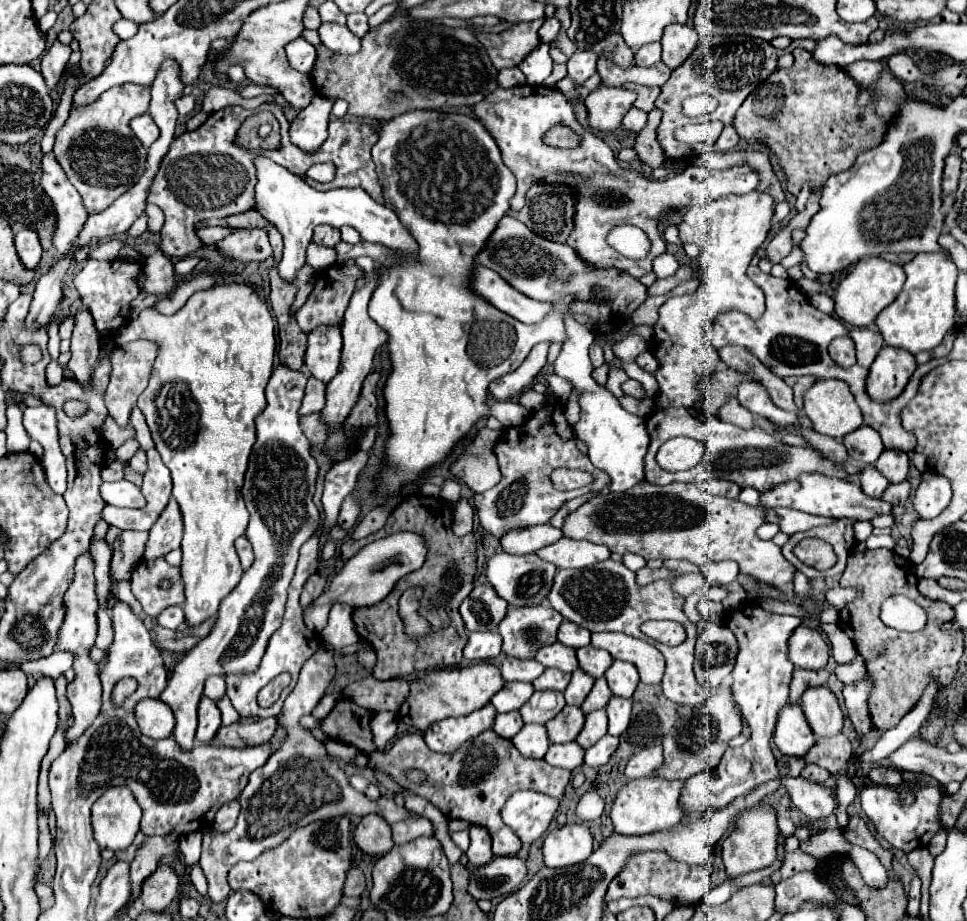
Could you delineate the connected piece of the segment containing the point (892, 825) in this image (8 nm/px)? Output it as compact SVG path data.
M863 785L859 796L862 810L867 813L867 817L875 825L876 831L885 837L885 841L891 847L897 847L905 853L909 853L917 847L923 847L925 833L929 833L929 839L931 839L941 829L939 809L941 809L945 791L939 785L925 785L925 787L917 789L913 803L901 803L897 789L881 787L881 785Z

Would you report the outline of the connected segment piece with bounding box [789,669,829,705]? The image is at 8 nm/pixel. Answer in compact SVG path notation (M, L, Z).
M795 669L793 673L793 681L791 681L791 695L789 695L789 703L799 703L801 695L805 689L809 687L819 687L823 683L827 683L829 679L829 671L827 669L819 669L819 671L809 671L809 669Z

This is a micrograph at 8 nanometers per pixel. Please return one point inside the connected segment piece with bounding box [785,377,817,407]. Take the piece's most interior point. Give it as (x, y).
(799, 385)

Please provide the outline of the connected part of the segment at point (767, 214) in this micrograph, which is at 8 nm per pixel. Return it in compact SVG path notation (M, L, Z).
M751 191L743 197L727 195L711 201L703 209L707 233L699 243L701 285L691 295L671 297L667 303L663 303L659 307L659 319L653 325L655 335L651 341L651 351L659 361L659 369L655 371L659 383L659 395L655 397L657 409L695 407L705 397L701 381L709 379L721 361L715 347L707 345L709 341L705 333L721 313L735 309L757 320L765 311L765 293L745 275L745 271L771 229L771 197L757 191Z

